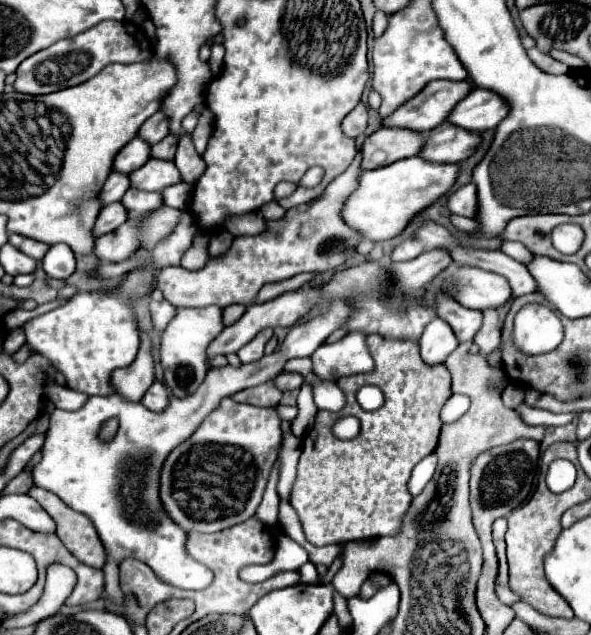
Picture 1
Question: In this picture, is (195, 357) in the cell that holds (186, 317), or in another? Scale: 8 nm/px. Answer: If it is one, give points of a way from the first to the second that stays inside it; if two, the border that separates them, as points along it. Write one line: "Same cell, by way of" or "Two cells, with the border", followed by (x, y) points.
Same cell, by way of (186, 338)

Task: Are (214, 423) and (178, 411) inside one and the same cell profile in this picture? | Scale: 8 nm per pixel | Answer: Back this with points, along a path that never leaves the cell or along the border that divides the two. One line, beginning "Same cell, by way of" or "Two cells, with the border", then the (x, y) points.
Two cells, with the border (160, 489), (162, 469), (169, 454), (179, 444), (186, 442), (203, 423), (203, 420), (213, 410), (216, 410), (225, 398), (232, 397)

